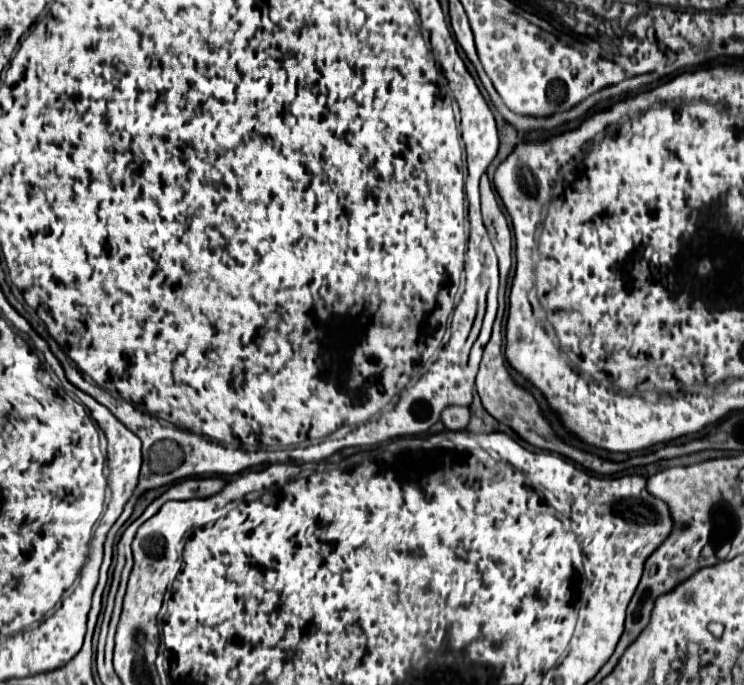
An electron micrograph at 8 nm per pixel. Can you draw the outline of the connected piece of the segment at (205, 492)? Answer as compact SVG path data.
M189 478L169 486L159 498L155 498L143 514L136 519L122 534L120 541L133 541L137 529L149 518L159 512L159 508L169 500L191 500L191 498L207 498L217 494L225 486L223 478Z

